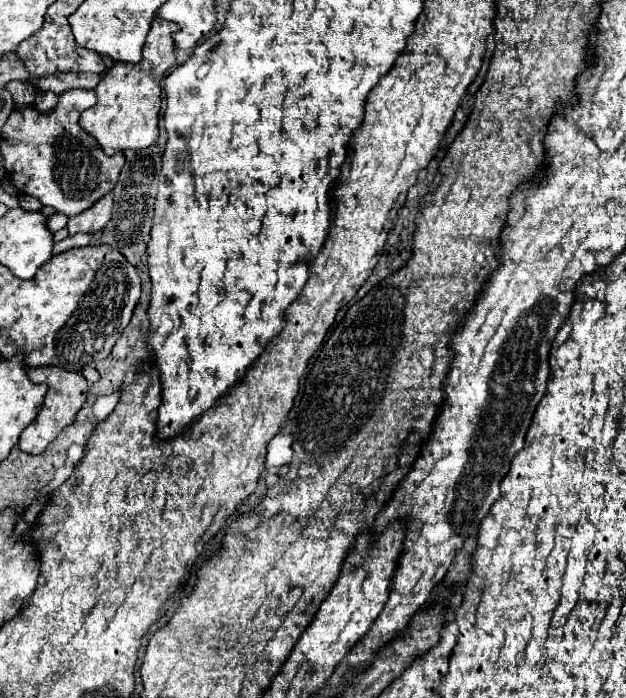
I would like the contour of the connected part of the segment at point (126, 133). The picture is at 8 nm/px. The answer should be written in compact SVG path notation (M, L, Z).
M157 15L143 45L141 63L113 63L113 67L101 75L95 89L97 103L81 113L79 125L99 141L105 155L113 155L123 149L145 149L155 143L159 135L157 117L161 109L161 81L167 71L175 67L175 45L171 37L175 31L179 31L177 23L165 21Z

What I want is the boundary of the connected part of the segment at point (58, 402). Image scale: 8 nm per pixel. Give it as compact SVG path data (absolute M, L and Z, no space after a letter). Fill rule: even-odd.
M35 367L27 371L27 377L31 381L39 381L39 383L47 383L47 395L45 395L45 403L43 409L39 411L37 419L33 423L29 423L29 427L25 427L25 431L21 433L19 439L19 447L27 453L43 453L47 449L47 445L67 427L75 421L77 411L83 407L85 399L87 399L87 381L81 373L73 373L73 371L65 371L61 367Z

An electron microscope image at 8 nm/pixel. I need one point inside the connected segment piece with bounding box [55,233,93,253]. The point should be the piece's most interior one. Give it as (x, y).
(80, 239)

